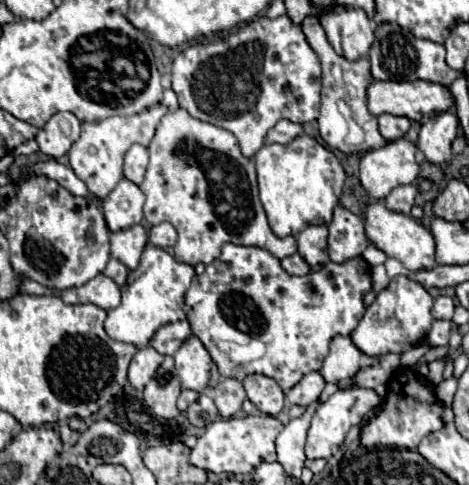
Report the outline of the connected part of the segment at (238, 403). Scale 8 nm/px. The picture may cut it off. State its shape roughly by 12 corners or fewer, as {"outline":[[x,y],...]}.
{"outline":[[224,378],[212,390],[218,412],[230,418],[246,400],[242,382]]}

